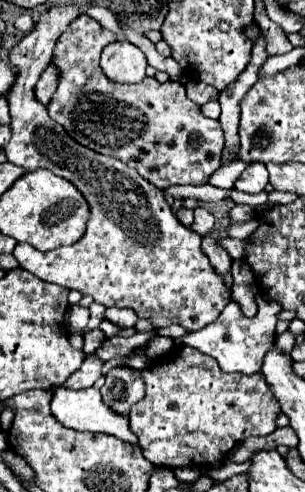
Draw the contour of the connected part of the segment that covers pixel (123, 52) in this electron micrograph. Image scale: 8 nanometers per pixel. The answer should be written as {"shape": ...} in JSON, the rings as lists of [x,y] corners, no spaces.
{"shape":[[[112,42],[104,48],[100,66],[112,82],[136,84],[146,78],[146,56],[130,42]]]}

